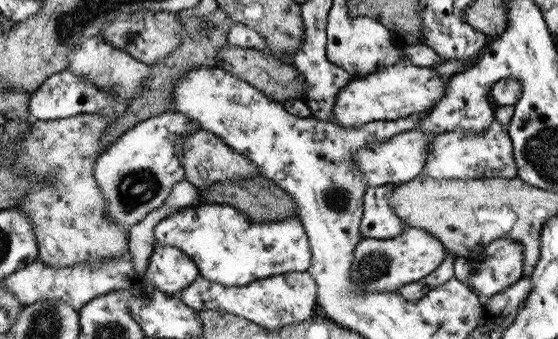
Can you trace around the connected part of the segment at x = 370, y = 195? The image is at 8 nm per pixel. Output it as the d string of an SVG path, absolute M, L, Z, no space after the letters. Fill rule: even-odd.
M389 186L367 187L362 198L360 231L363 237L387 240L399 236L407 227L388 201Z

